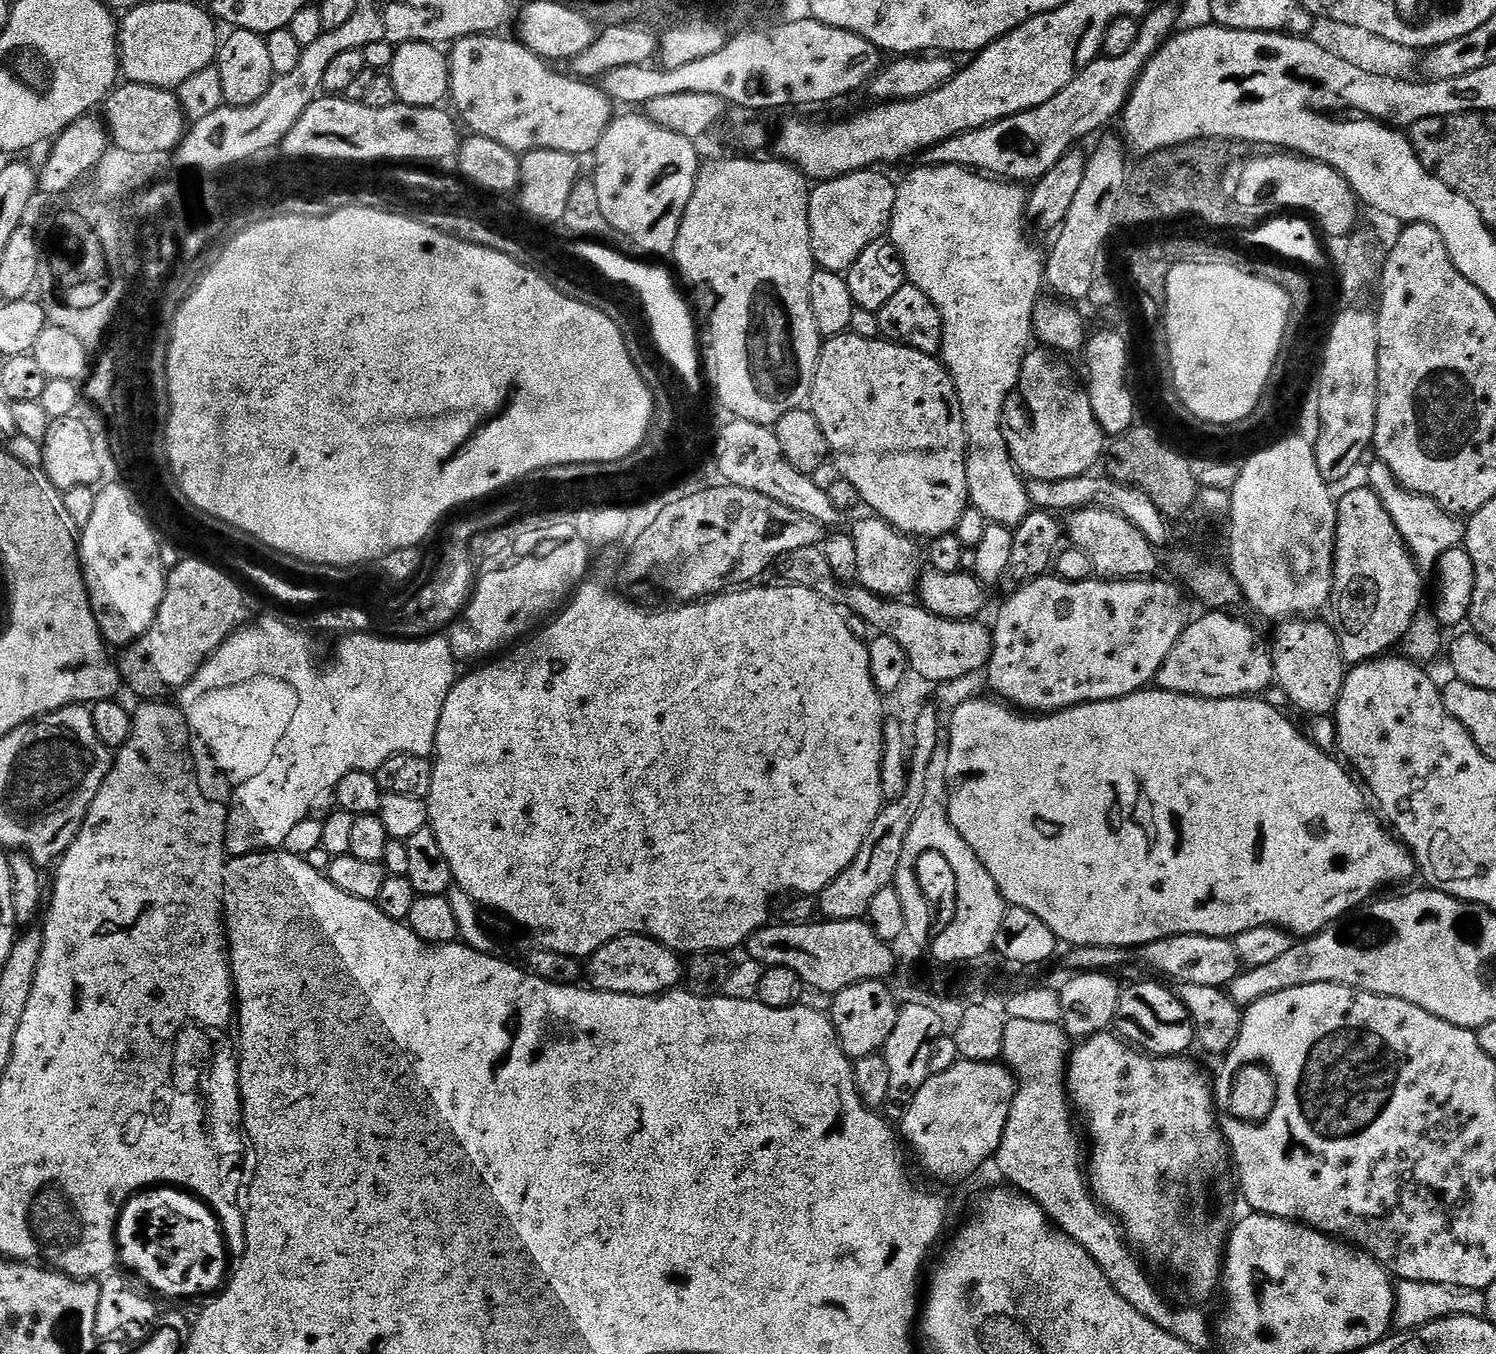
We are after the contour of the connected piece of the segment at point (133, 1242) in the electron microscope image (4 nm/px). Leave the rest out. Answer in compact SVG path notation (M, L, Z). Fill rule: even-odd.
M170 1186L141 1191L124 1205L117 1220L119 1259L166 1296L188 1298L217 1293L228 1276L228 1248L218 1223L219 1217L187 1191Z

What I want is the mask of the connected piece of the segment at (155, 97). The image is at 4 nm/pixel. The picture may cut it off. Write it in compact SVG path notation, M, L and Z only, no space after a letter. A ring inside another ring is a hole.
M121 83L108 93L108 99L102 105L103 112L102 120L111 143L120 150L135 154L157 153L158 150L173 151L183 140L186 131L186 117L179 95L167 88Z

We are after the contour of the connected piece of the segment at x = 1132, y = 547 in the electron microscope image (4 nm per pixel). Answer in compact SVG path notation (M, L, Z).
M1101 507L1080 508L1066 520L1066 536L1075 547L1081 548L1092 560L1097 577L1105 580L1134 580L1148 578L1156 568L1157 549L1153 547L1130 521Z

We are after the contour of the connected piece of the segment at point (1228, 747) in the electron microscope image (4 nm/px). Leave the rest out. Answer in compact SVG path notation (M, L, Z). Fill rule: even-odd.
M1145 690L1126 698L1079 704L1047 714L1025 714L999 699L991 699L964 700L952 712L948 754L943 757L948 817L970 850L978 854L1005 901L1042 918L1054 930L1057 941L1065 940L1065 945L1137 949L1182 934L1235 938L1255 928L1282 928L1293 937L1303 938L1321 932L1352 909L1367 905L1383 884L1400 884L1417 875L1418 865L1412 853L1385 827L1375 811L1364 809L1365 793L1353 773L1339 759L1331 760L1325 749L1312 743L1303 731L1300 733L1283 711L1268 705L1264 698L1207 700L1177 692Z

